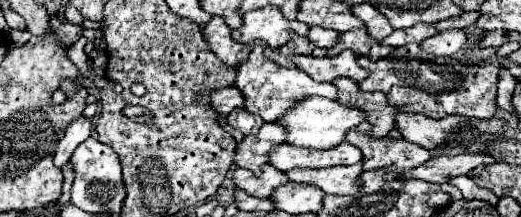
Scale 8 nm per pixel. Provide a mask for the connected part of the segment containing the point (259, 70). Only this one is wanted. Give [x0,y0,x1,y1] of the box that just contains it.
[234,45,338,121]

